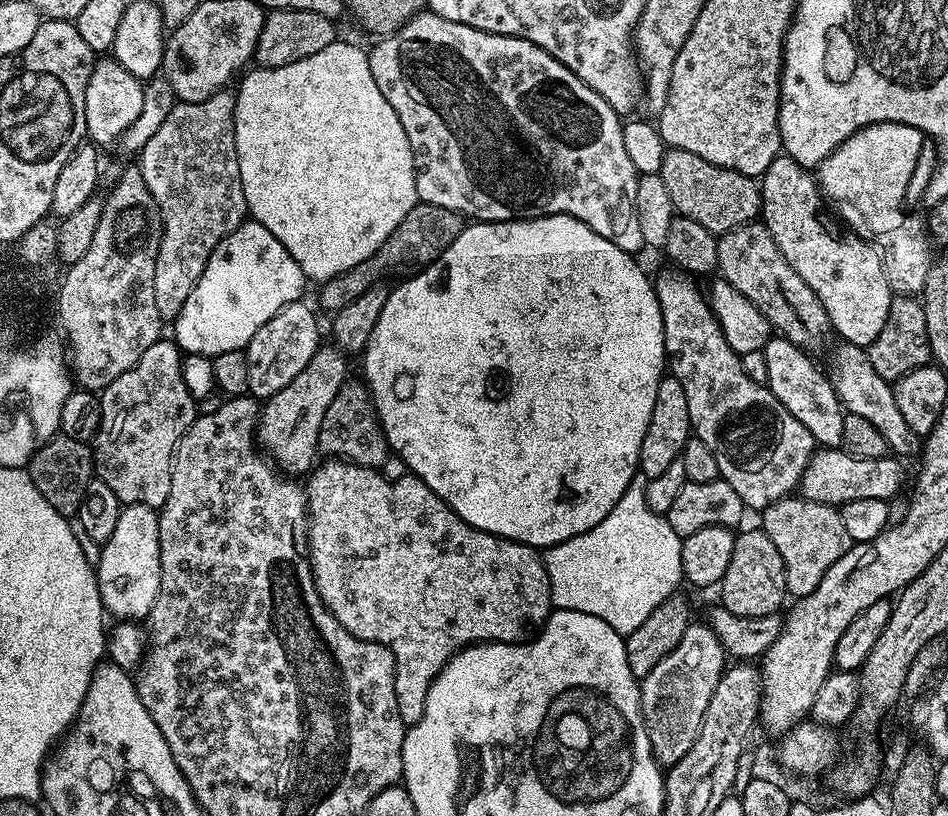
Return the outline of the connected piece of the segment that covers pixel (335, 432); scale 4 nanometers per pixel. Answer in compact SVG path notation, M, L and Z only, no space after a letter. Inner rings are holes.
M346 382L342 390L326 406L326 418L322 418L322 426L318 430L317 449L328 458L339 458L359 468L379 469L390 454L384 431L380 429L380 421L376 418L375 409L370 401L370 394L363 383Z

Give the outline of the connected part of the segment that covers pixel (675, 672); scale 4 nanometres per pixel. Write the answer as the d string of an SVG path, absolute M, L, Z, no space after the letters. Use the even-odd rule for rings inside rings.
M707 623L704 624L689 624L686 634L682 634L682 642L673 652L666 654L666 658L662 658L662 662L658 662L658 666L654 666L648 676L643 677L640 685L640 700L644 703L644 717L652 734L653 751L657 759L668 766L680 761L690 746L694 746L702 718L706 714L706 706L710 706L710 698L714 698L714 690L726 667L726 653L720 644L719 635Z

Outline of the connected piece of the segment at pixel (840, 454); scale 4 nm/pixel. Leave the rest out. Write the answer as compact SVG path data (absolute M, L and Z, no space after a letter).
M821 447L813 455L812 463L801 477L800 488L803 499L833 506L842 506L858 498L891 501L899 493L896 491L904 484L904 468L899 463L903 464L899 459L888 456L879 456L877 460L858 458L840 448Z

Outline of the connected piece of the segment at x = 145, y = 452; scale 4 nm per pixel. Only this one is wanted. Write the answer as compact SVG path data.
M161 338L138 358L130 370L126 370L114 382L110 382L98 396L100 408L99 427L90 440L95 475L119 498L121 505L145 504L157 510L164 507L170 494L172 458L181 435L193 424L198 415L197 401L184 382L182 352L171 339Z

